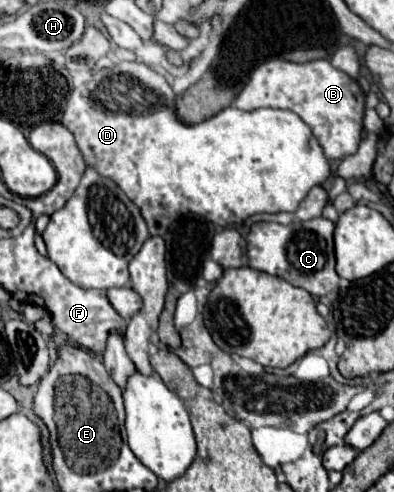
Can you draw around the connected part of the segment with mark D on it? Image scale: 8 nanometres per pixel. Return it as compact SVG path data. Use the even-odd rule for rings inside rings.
M124 61L124 63L120 63L112 69L102 69L88 83L76 87L70 93L70 99L66 103L66 109L64 109L64 115L62 115L62 125L66 129L70 129L72 135L76 137L76 143L78 143L82 155L84 155L86 165L92 165L102 177L110 177L142 209L142 217L146 219L146 223L150 227L151 236L166 236L170 225L189 213L198 213L198 215L206 217L208 221L212 221L220 227L226 227L226 225L240 225L242 221L246 221L246 217L252 217L256 213L294 211L294 209L298 209L298 205L302 203L302 199L306 197L306 193L314 185L326 183L326 179L332 175L330 161L322 153L322 147L318 147L318 143L312 135L312 129L294 111L288 111L288 109L254 109L250 113L250 111L240 111L240 109L228 107L228 109L220 111L218 115L214 115L208 121L202 121L198 125L184 125L174 113L174 93L170 89L170 85L166 83L166 79L162 75L158 75L156 71L152 71L150 67L142 65L142 63Z

